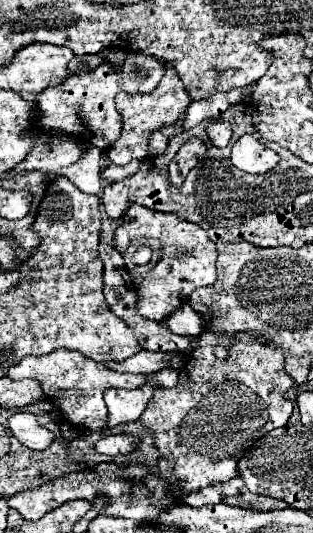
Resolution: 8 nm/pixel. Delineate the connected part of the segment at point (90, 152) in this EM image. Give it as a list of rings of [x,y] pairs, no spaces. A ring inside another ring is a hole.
[[[87,146],[87,152],[81,160],[77,160],[73,166],[63,168],[59,174],[67,176],[75,186],[87,194],[99,194],[101,192],[101,150],[97,146]]]

